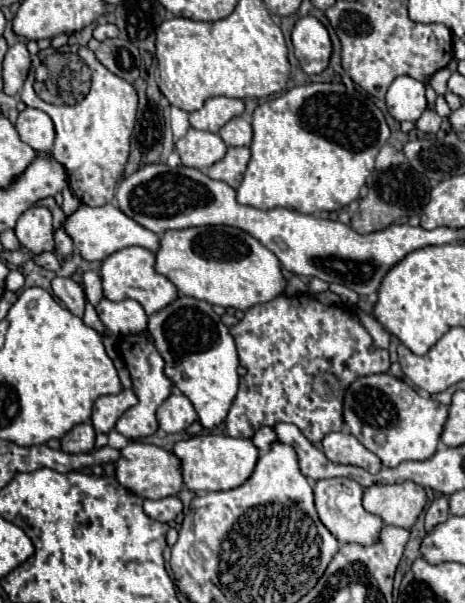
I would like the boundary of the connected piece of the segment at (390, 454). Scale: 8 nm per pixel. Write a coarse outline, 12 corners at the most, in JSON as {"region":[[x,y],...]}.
{"region":[[392,373],[356,379],[344,421],[384,467],[436,453],[448,407]]}

